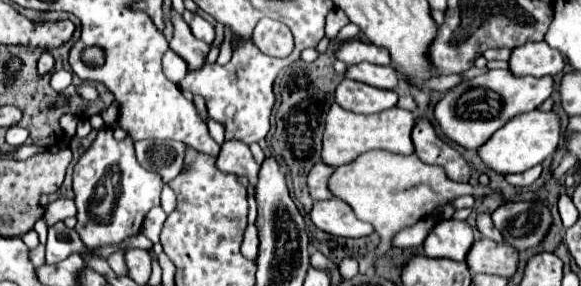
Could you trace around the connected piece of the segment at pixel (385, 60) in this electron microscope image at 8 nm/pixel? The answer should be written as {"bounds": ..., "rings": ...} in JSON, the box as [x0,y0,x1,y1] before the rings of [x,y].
{"bounds":[334,39,392,65],"rings":[[[350,39],[350,41],[338,43],[338,49],[334,51],[334,55],[336,55],[336,59],[344,61],[346,65],[354,65],[360,61],[368,61],[368,63],[376,63],[376,65],[392,63],[388,49],[362,41],[362,39]]]}

